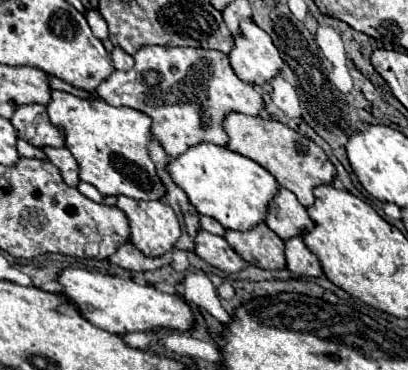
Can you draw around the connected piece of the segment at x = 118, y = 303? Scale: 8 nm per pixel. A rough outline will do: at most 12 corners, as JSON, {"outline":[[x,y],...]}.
{"outline":[[65,268],[63,294],[111,334],[187,332],[191,306],[131,278]]}

